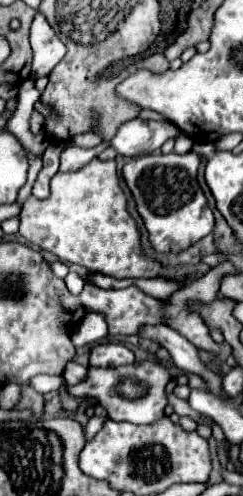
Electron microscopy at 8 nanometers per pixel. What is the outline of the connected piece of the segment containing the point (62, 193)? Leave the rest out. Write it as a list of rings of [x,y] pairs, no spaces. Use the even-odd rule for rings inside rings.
[[[95,158],[77,172],[57,172],[51,180],[49,198],[39,200],[29,196],[23,204],[19,234],[49,250],[61,262],[79,264],[115,278],[155,278],[163,268],[161,262],[147,258],[141,250],[141,234],[137,222],[127,212],[127,198],[119,186],[115,160]]]

